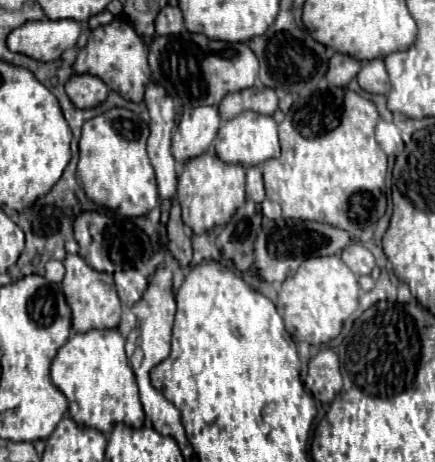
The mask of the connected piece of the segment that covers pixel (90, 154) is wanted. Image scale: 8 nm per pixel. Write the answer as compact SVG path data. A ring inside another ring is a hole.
M120 107L84 123L76 177L90 201L122 217L142 217L158 205L156 177L146 153L148 135L148 125L132 111Z

